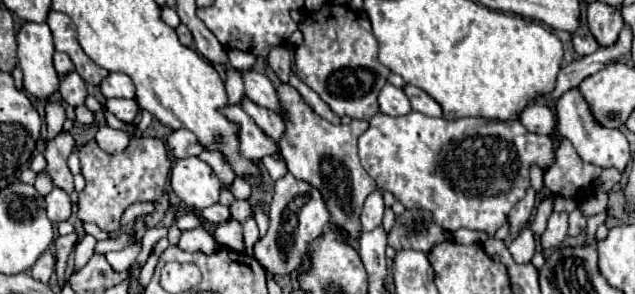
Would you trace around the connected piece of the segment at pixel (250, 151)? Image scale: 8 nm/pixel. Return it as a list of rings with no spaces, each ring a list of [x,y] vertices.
[[[239,105],[225,107],[225,115],[231,121],[237,121],[241,125],[241,155],[243,157],[257,161],[257,159],[263,159],[265,155],[279,153],[277,143],[271,137],[267,137]]]

